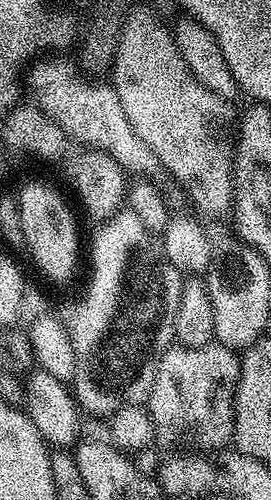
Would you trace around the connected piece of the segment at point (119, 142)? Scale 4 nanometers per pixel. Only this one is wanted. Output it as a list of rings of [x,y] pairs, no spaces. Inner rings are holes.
[[[54,56],[39,57],[29,67],[24,78],[28,90],[30,86],[31,92],[34,93],[33,101],[38,109],[45,110],[51,118],[56,120],[56,124],[60,124],[60,128],[64,128],[67,139],[71,143],[79,142],[82,148],[102,150],[108,156],[112,156],[112,160],[116,160],[116,164],[120,164],[120,168],[125,170],[127,175],[154,176],[152,174],[159,173],[160,167],[156,152],[152,152],[152,148],[148,148],[148,144],[144,144],[144,140],[136,136],[136,128],[128,124],[128,116],[124,116],[124,107],[120,105],[120,96],[116,96],[113,85],[106,83],[105,86],[102,80],[91,80],[84,76],[83,71],[75,63],[74,67],[66,58],[50,57]]]

